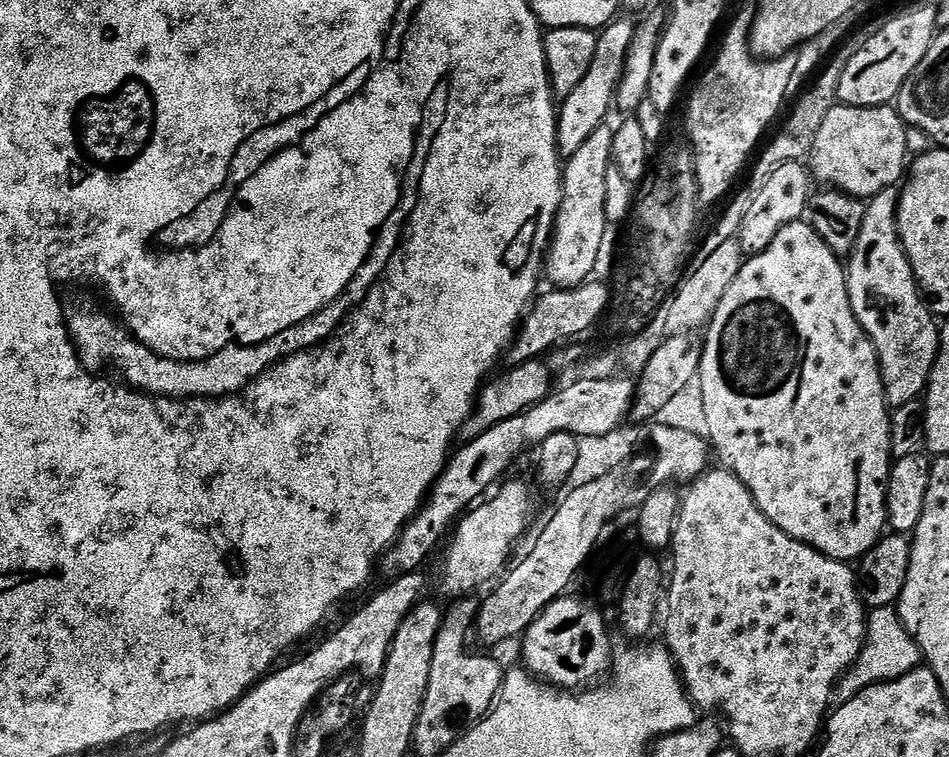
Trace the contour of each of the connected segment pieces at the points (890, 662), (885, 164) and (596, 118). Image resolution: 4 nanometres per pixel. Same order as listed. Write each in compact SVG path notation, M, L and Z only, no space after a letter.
M895 607L874 608L867 613L864 645L852 667L840 677L834 693L837 701L854 698L862 690L888 680L897 680L921 667L922 657L916 639L906 630L899 611Z
M837 103L823 119L822 126L819 126L813 140L810 155L811 179L817 185L820 183L820 186L837 188L839 192L845 192L848 196L857 196L859 200L867 202L882 190L896 188L905 179L906 165L910 160L906 142L907 133L908 128L895 107L855 108L849 104Z
M617 18L604 26L598 34L596 53L586 76L578 83L570 96L561 101L556 121L556 145L561 159L574 156L582 144L606 121L609 110L613 109L616 90L623 74L625 58L634 36L635 23Z

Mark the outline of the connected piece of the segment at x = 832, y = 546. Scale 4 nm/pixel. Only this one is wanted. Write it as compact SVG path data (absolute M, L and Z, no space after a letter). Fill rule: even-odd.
M803 219L782 226L766 250L756 256L748 256L743 261L737 277L730 283L730 288L726 290L716 312L712 313L706 332L708 337L705 335L702 340L704 353L700 359L699 374L708 427L706 436L715 455L716 452L720 455L719 463L744 483L758 510L762 510L762 514L766 514L768 521L778 526L778 530L835 560L859 561L885 535L888 523L888 475L892 473L894 459L891 450L890 405L884 396L880 359L872 339L862 330L850 306L848 278L841 257L832 252L830 246L826 246L826 242L822 242L820 235L813 230L812 225Z

